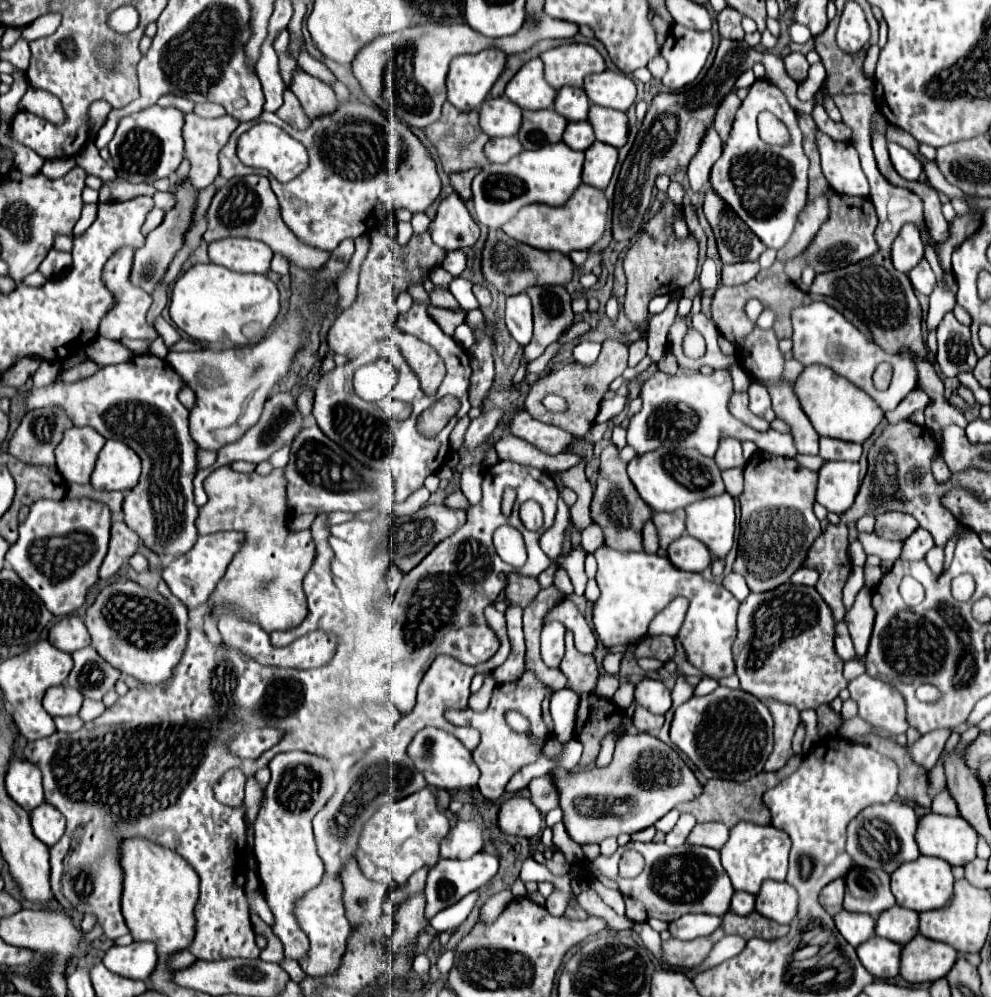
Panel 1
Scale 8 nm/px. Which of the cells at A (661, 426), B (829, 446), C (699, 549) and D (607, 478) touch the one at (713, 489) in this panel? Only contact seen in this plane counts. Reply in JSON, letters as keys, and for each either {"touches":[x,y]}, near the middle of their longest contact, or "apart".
{"A":{"touches":[677,447]},"B":"apart","C":"apart","D":{"touches":[637,490]}}

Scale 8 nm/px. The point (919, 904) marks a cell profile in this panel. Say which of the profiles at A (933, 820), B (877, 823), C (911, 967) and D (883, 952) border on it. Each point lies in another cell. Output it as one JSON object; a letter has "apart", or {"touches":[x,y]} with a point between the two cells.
{"A":{"touches":[938,857]},"B":{"touches":[905,862]},"C":"apart","D":"apart"}

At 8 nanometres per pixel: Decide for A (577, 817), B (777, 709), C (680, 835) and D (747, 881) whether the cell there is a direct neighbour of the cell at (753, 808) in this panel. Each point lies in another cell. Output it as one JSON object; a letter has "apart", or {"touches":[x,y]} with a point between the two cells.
{"A":{"touches":[692,799]},"B":{"touches":[779,769]},"C":{"touches":[691,815]},"D":{"touches":[750,821]}}

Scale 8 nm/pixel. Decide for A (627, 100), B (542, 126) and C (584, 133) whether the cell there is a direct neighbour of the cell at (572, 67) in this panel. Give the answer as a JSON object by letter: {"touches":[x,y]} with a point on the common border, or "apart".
{"A":{"touches":[592,73]},"B":"apart","C":"apart"}

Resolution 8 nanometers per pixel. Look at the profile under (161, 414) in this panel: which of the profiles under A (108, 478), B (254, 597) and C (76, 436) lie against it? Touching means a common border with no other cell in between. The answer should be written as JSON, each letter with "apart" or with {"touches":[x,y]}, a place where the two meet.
{"A":{"touches":[135,453]},"B":{"touches":[196,519]},"C":{"touches":[93,429]}}

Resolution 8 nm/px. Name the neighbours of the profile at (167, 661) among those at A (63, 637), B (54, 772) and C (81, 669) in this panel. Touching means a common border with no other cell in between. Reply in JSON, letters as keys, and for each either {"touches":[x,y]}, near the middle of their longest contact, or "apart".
{"A":{"touches":[87,631]},"B":{"touches":[173,668]},"C":{"touches":[106,661]}}

